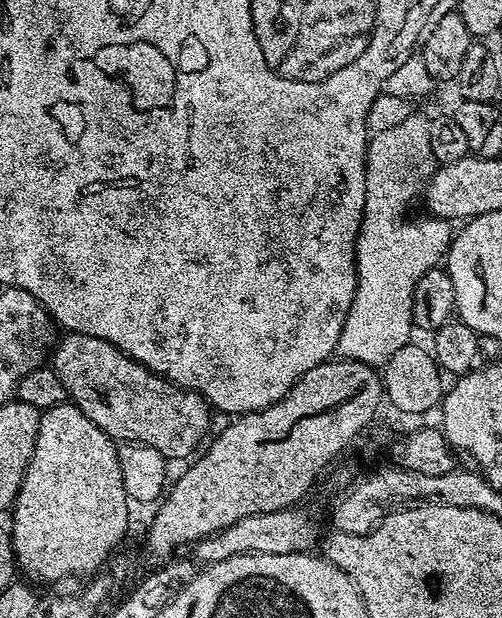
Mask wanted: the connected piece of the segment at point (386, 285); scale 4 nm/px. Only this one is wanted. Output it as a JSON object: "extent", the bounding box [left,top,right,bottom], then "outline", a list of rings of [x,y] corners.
{"extent":[348,114,452,328],"outline":[[[411,114],[404,122],[380,130],[369,137],[366,145],[366,201],[362,211],[362,221],[358,231],[358,241],[354,243],[354,261],[358,271],[358,285],[348,318],[350,324],[408,324],[414,328],[412,318],[412,290],[421,275],[439,267],[446,259],[452,239],[452,224],[440,220],[433,214],[418,216],[415,220],[406,217],[406,204],[419,199],[424,181],[432,172],[432,157],[428,146],[429,119],[424,115]]]}

